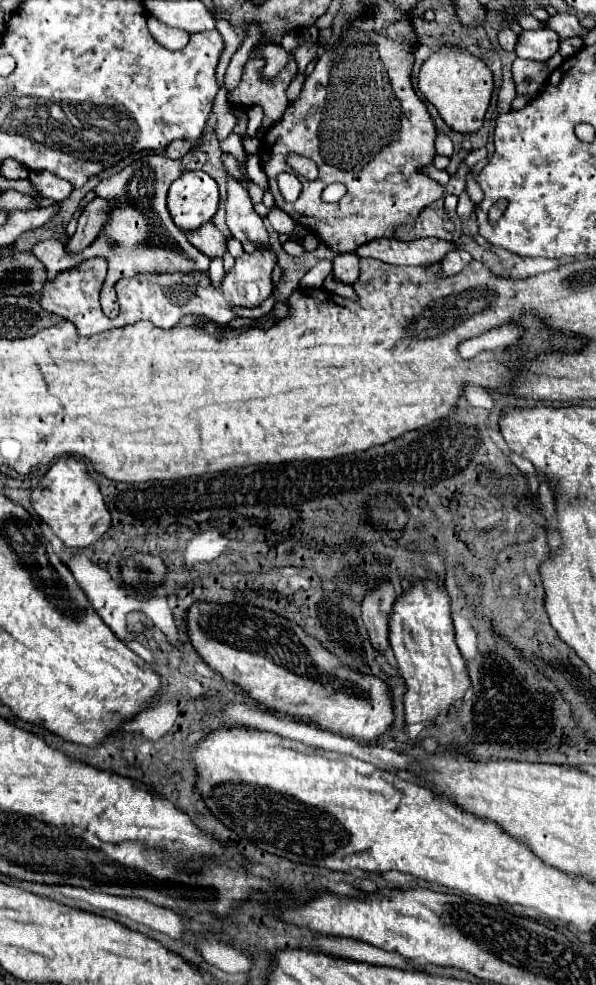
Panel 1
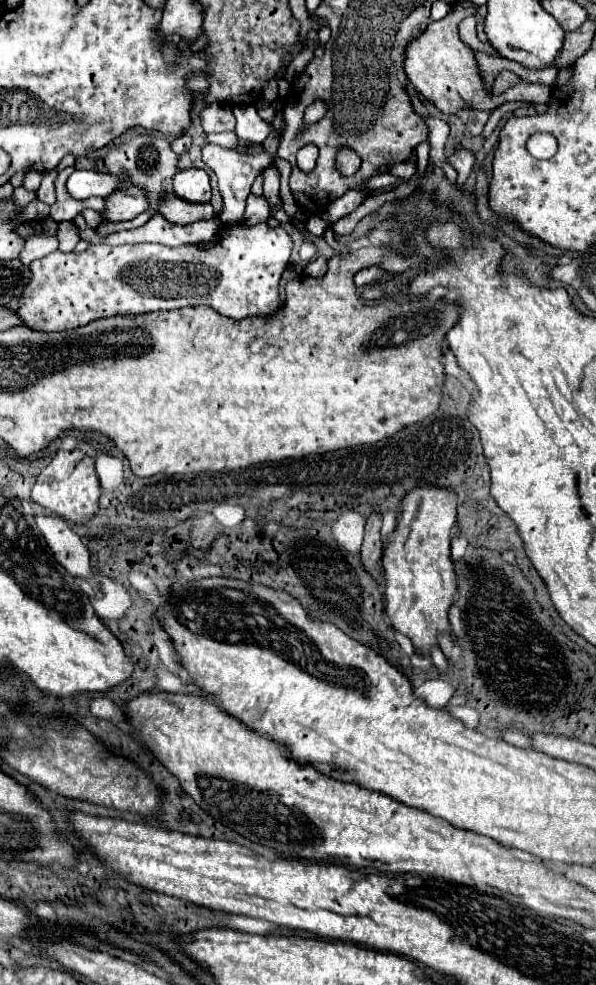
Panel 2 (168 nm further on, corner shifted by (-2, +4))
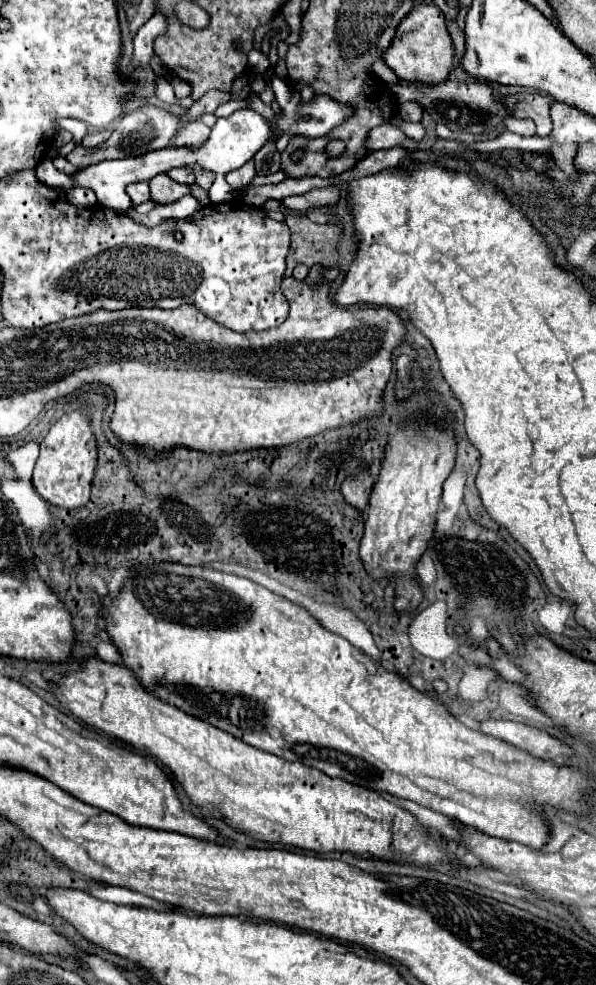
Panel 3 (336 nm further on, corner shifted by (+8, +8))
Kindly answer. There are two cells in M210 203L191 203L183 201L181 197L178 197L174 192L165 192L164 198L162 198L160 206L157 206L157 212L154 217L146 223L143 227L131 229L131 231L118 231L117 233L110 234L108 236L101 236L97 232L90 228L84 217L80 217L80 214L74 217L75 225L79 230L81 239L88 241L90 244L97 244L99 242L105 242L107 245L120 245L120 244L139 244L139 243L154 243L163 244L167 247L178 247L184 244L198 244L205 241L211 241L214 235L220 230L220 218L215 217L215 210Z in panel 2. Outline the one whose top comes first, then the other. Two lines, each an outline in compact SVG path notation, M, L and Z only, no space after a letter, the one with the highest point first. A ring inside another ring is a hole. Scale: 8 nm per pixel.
M165 192L160 206L157 206L157 214L160 214L164 219L186 225L195 221L212 219L215 215L215 210L210 203L191 203L183 201L174 192Z
M80 214L74 217L75 225L79 230L81 239L88 241L90 244L97 244L99 242L105 242L107 245L120 245L120 244L139 244L139 243L154 243L154 244L163 244L167 247L178 247L184 244L198 244L204 243L205 241L211 241L214 235L220 230L220 218L212 216L212 219L195 221L186 225L180 225L178 223L172 223L164 219L160 214L157 214L146 223L143 227L138 227L131 229L131 231L118 231L117 233L110 234L108 236L101 236L97 232L90 228L84 217L80 217Z

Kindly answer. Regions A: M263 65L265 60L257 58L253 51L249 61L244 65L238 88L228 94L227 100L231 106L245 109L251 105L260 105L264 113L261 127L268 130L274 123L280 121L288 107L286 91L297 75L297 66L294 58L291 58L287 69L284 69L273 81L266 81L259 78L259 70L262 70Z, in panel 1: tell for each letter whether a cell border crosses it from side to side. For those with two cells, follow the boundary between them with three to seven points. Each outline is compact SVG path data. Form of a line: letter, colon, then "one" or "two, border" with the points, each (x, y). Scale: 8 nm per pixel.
A: one

